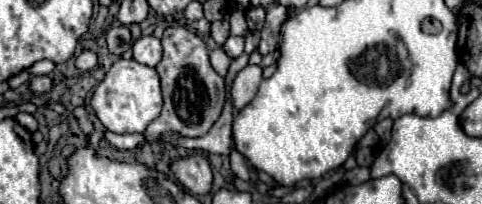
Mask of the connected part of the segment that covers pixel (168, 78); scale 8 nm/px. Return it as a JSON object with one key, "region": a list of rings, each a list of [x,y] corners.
{"region":[[[173,25],[163,31],[163,59],[157,63],[163,91],[163,111],[145,129],[145,141],[157,143],[165,133],[173,131],[181,137],[203,137],[211,125],[219,119],[225,103],[225,79],[215,73],[209,63],[209,51],[205,41],[193,31]]]}

